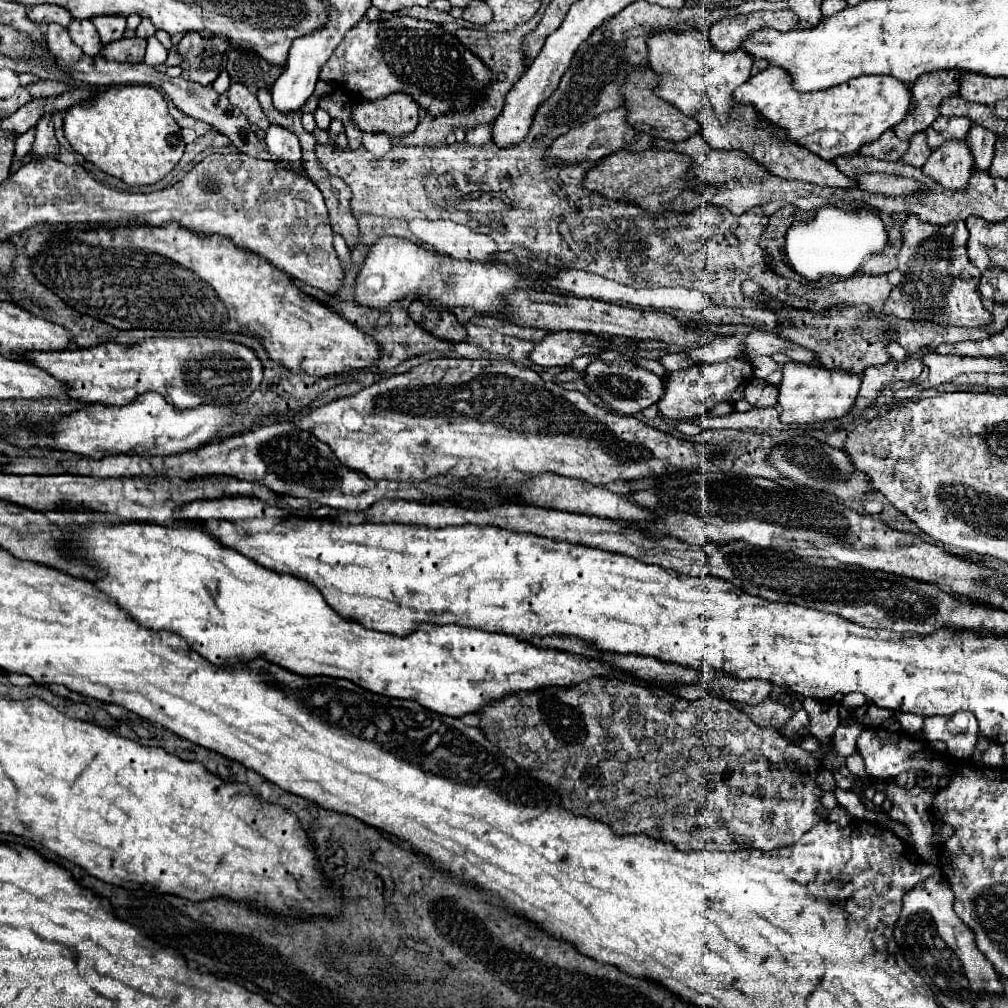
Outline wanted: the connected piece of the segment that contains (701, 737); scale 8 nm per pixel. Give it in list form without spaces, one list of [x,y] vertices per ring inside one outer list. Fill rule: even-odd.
[[[595,678],[591,682],[585,682],[573,688],[543,688],[529,694],[515,694],[501,702],[493,702],[485,706],[479,716],[481,716],[479,728],[485,732],[485,736],[495,746],[499,746],[499,750],[505,756],[513,758],[521,768],[531,772],[537,780],[557,790],[561,796],[563,808],[575,812],[577,816],[587,816],[603,824],[609,824],[615,834],[647,834],[657,840],[671,842],[681,850],[719,850],[719,852],[733,852],[741,848],[773,850],[777,846],[787,846],[789,842],[797,842],[797,838],[801,838],[801,834],[805,834],[805,830],[809,830],[813,822],[821,820],[821,816],[817,814],[817,808],[821,808],[819,796],[823,790],[817,788],[815,784],[815,778],[819,774],[819,764],[815,762],[813,754],[791,744],[785,736],[777,734],[777,730],[753,726],[753,722],[749,722],[749,718],[745,718],[745,714],[741,714],[731,702],[711,694],[701,700],[689,702],[689,700],[677,698],[671,692],[663,692],[661,688]],[[769,776],[779,776],[779,780],[775,782]]]

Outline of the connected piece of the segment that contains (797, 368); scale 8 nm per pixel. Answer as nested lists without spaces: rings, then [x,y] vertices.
[[[761,356],[752,360],[754,377],[765,379],[775,370],[783,372],[783,380],[779,384],[779,406],[781,406],[781,422],[783,424],[813,424],[843,418],[851,412],[855,398],[859,394],[861,380],[857,374],[849,374],[845,370],[827,370],[801,362],[775,362],[772,357]]]

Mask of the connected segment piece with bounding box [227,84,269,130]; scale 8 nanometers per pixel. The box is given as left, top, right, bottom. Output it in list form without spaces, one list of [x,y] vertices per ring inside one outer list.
[[[231,84],[231,88],[227,90],[227,98],[229,98],[229,102],[233,102],[233,106],[237,106],[247,116],[247,120],[251,124],[255,124],[261,130],[269,128],[269,120],[265,118],[255,94],[247,86]]]

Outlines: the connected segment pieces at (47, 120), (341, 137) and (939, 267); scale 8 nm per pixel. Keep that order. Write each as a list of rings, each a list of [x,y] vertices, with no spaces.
[[[43,114],[43,118],[37,122],[37,136],[31,152],[43,158],[59,158],[59,142],[53,134],[51,114]]]
[[[332,119],[327,132],[329,132],[329,138],[331,138],[331,142],[335,142],[337,146],[347,146],[347,136],[341,120]]]
[[[907,216],[901,224],[903,246],[897,254],[901,272],[901,284],[891,290],[883,304],[885,316],[903,320],[927,320],[939,326],[961,326],[961,328],[985,328],[993,322],[991,312],[983,306],[977,294],[981,272],[967,258],[969,230],[965,222],[953,222],[953,226],[921,224],[919,218]]]

